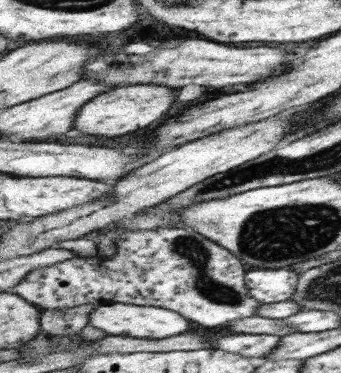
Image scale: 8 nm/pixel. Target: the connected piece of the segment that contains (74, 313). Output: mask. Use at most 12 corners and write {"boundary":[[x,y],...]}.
{"boundary":[[97,304],[45,309],[44,333],[72,336],[90,325]]}

